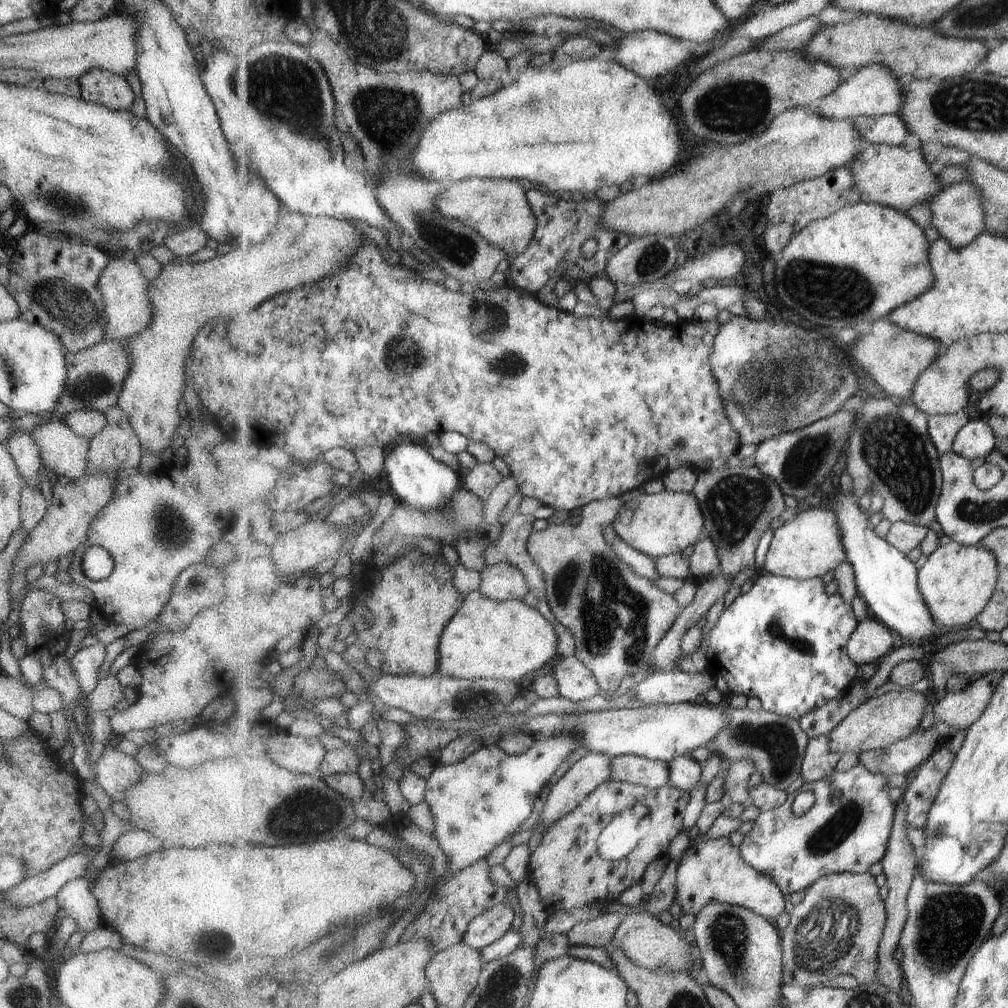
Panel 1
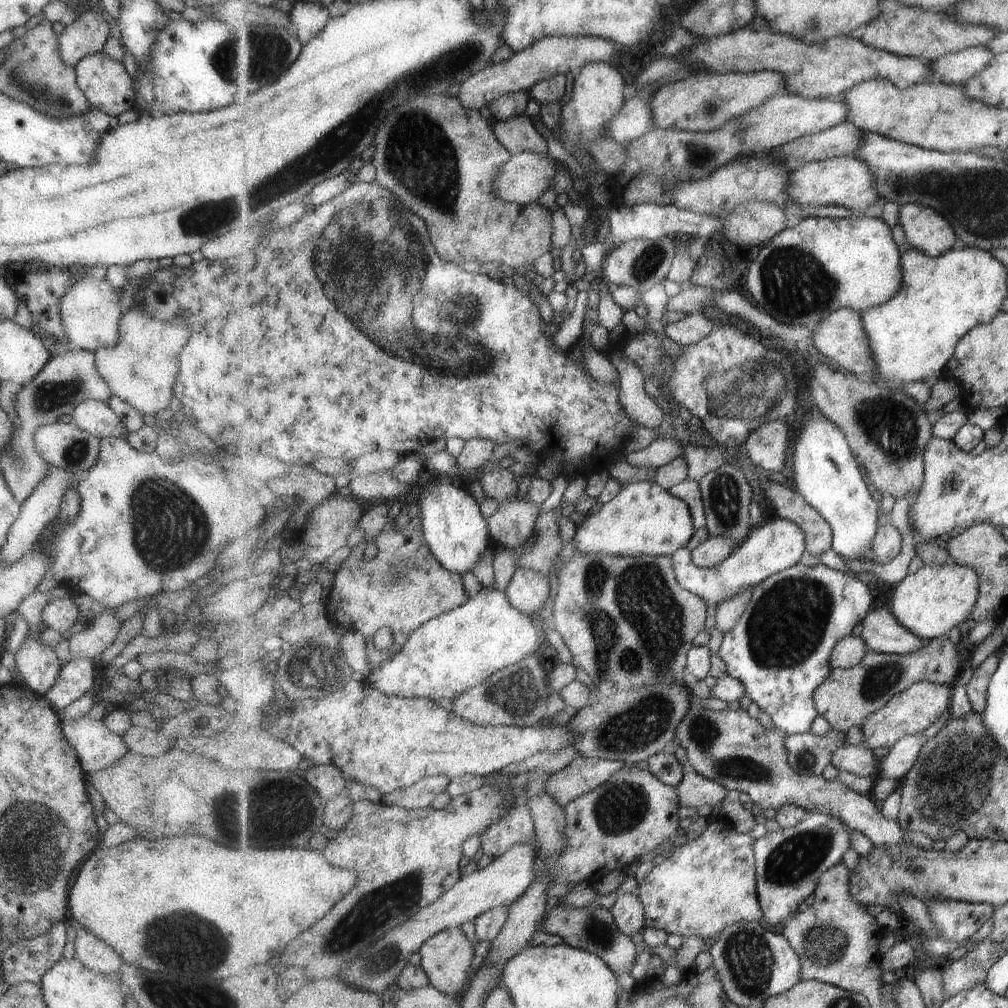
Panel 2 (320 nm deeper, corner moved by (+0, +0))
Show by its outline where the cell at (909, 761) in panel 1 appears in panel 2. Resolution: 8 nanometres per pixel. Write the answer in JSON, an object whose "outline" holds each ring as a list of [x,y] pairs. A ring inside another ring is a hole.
{"outline":[[[845,745],[836,752],[832,764],[840,771],[846,770],[858,776],[876,778],[880,770],[880,760],[872,749],[865,745]]]}

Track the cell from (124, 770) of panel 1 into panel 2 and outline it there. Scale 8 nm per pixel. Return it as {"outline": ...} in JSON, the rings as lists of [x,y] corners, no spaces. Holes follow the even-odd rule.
{"outline":[[[86,714],[60,721],[64,739],[75,749],[84,773],[92,773],[113,764],[128,750],[121,737],[109,731],[102,720]]]}

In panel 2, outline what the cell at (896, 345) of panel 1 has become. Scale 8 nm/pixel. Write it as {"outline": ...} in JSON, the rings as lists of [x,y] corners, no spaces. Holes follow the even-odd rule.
{"outline":[[[841,309],[825,317],[820,322],[820,325],[812,331],[812,337],[809,342],[845,372],[849,371],[859,376],[859,374],[867,374],[876,370],[876,360],[867,330],[864,328],[864,320],[856,310]]]}

